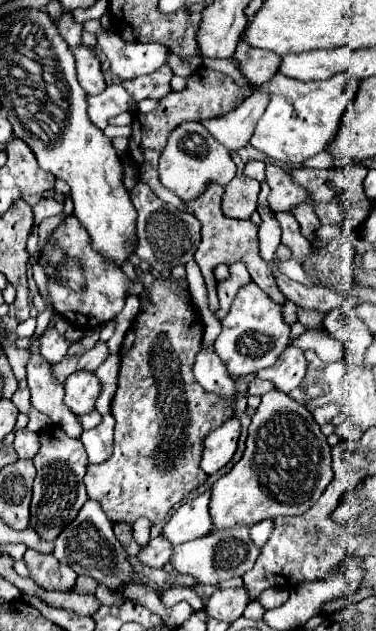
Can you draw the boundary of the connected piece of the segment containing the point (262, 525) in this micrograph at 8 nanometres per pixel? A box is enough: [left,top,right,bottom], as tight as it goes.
[251,518,273,546]

